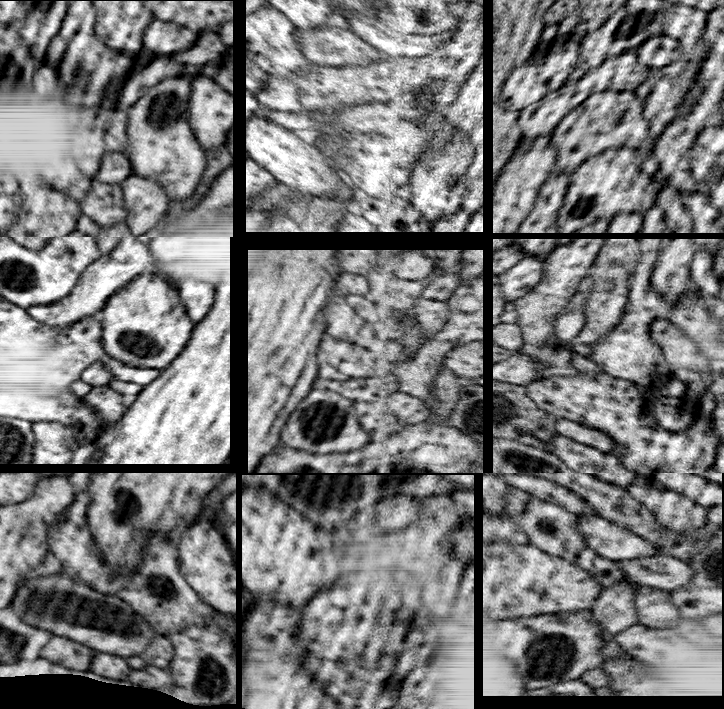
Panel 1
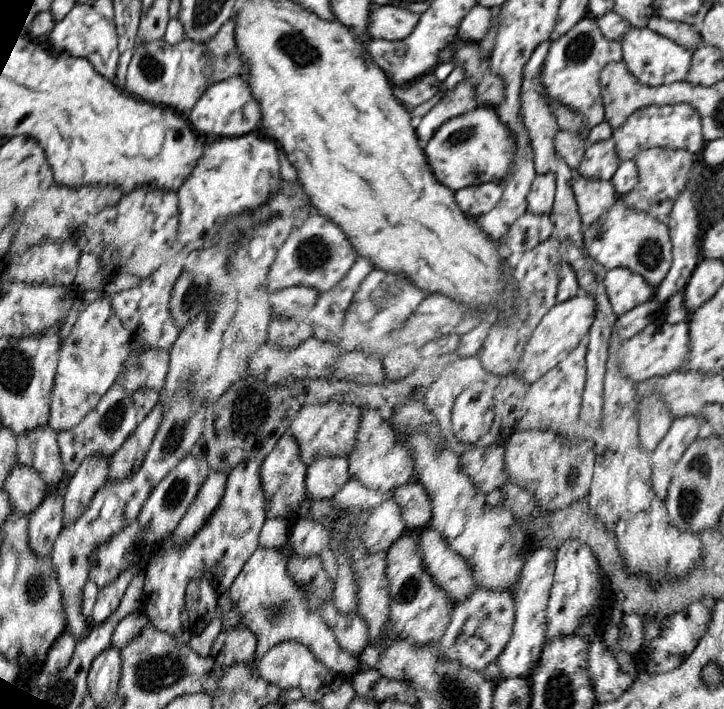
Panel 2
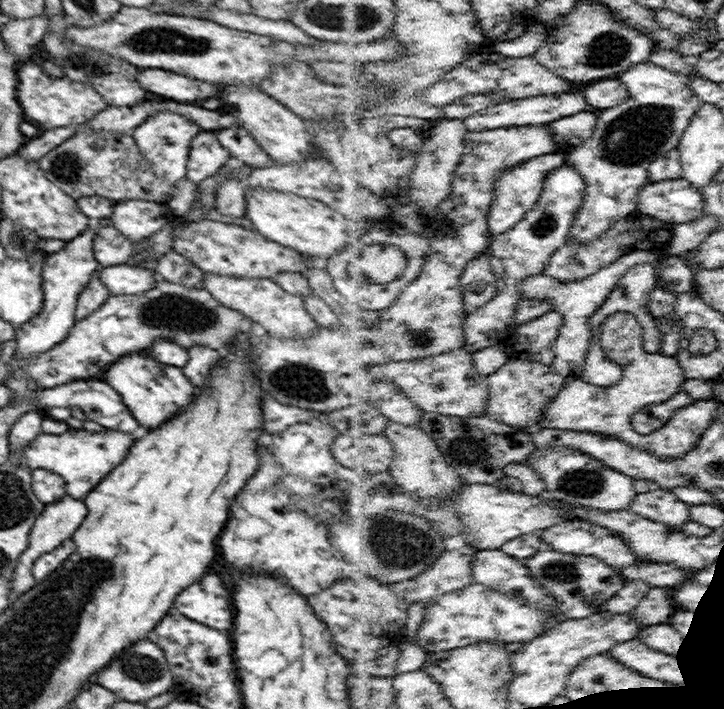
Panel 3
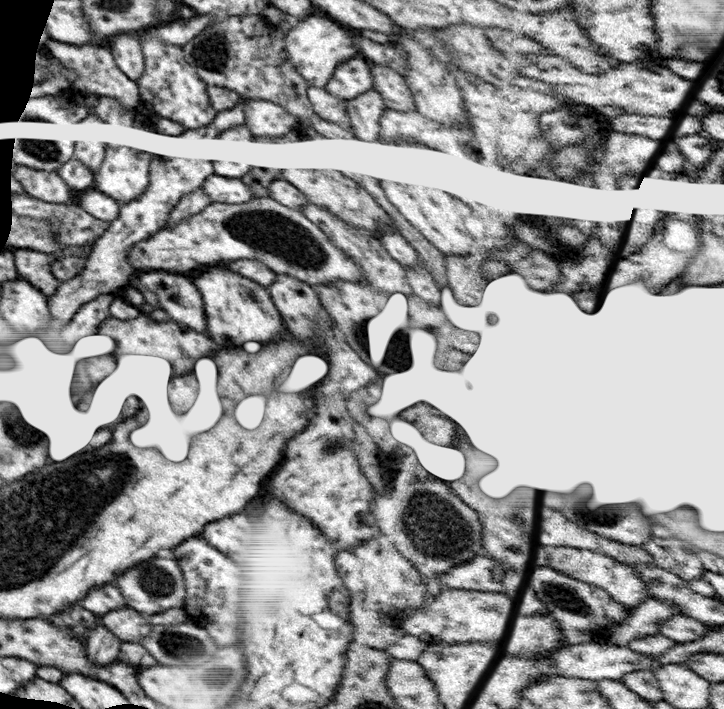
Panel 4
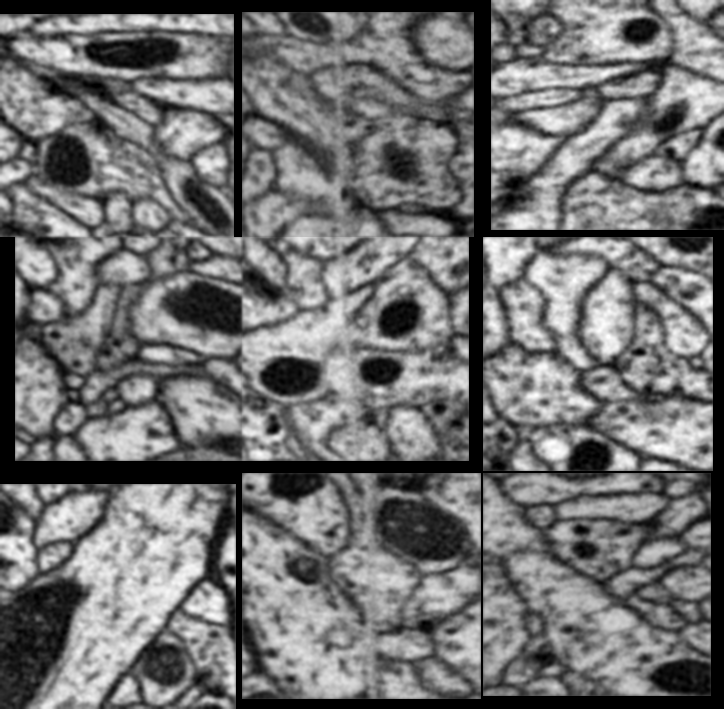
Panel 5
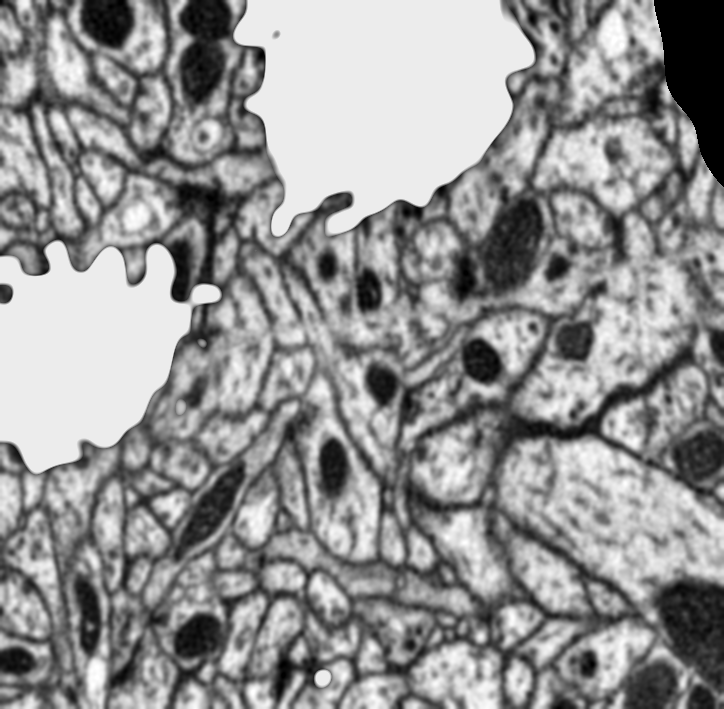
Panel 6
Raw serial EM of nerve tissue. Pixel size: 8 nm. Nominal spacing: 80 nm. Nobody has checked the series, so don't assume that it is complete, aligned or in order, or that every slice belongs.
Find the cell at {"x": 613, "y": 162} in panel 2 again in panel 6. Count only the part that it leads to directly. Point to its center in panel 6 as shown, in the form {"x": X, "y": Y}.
{"x": 283, "y": 575}

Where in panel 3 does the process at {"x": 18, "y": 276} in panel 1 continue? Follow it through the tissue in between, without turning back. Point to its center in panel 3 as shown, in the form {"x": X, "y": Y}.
{"x": 13, "y": 290}

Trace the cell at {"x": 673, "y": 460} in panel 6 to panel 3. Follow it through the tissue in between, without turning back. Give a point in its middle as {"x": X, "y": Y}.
{"x": 142, "y": 671}

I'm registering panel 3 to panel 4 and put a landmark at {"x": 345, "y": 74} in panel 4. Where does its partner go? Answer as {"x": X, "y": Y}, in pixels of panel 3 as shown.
{"x": 202, "y": 152}

